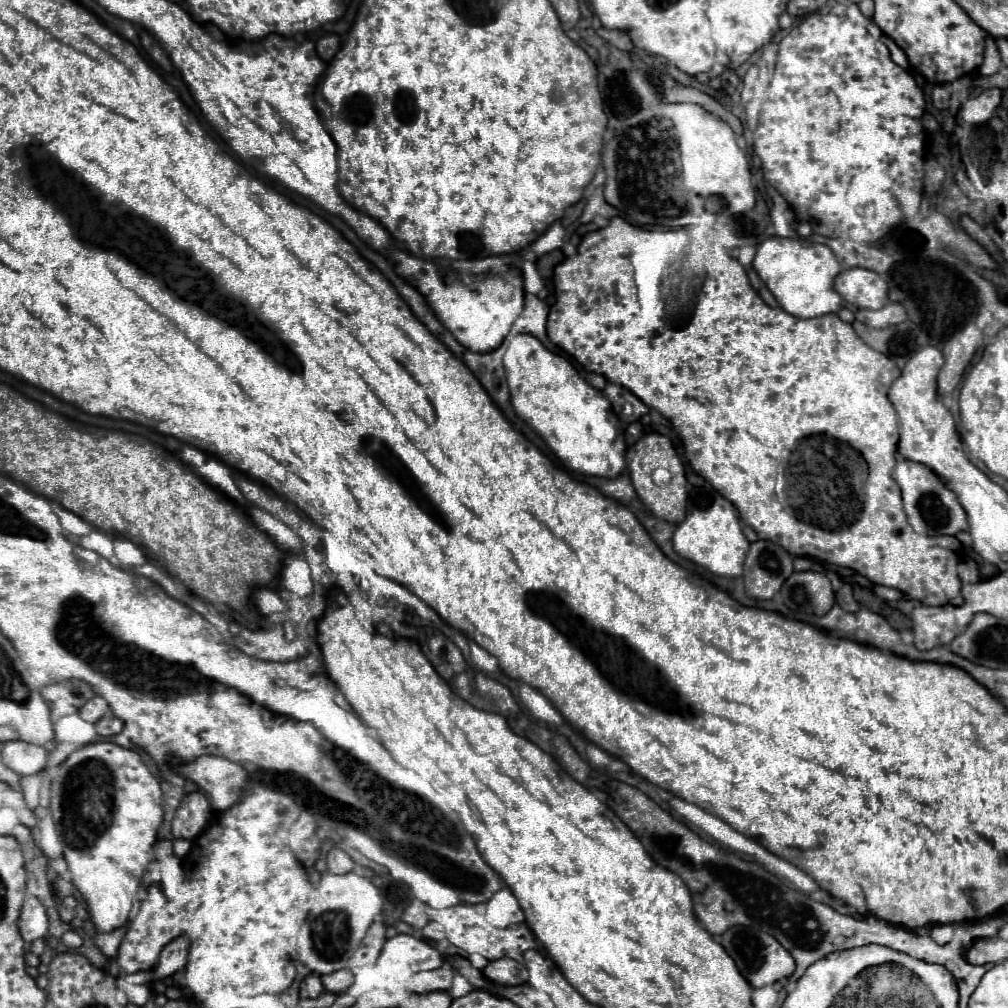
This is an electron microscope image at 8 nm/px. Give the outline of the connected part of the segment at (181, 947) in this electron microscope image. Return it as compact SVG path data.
M180 938L172 940L160 954L162 957L159 960L159 967L154 971L138 971L124 975L124 981L130 985L142 985L172 976L172 973L180 971L186 965L188 948L189 943L186 940Z

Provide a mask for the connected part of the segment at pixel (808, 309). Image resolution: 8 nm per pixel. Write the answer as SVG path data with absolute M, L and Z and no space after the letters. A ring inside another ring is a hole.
M768 237L758 245L752 267L756 269L758 277L766 283L766 287L772 291L780 307L794 317L812 319L828 313L838 313L842 307L842 297L832 287L834 277L840 273L840 263L826 245L810 241L804 243L798 239Z

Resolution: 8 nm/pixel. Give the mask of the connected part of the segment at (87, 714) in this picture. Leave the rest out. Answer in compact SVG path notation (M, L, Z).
M92 697L90 701L86 701L86 705L78 711L78 715L90 723L96 723L100 717L108 715L108 703L102 697Z

